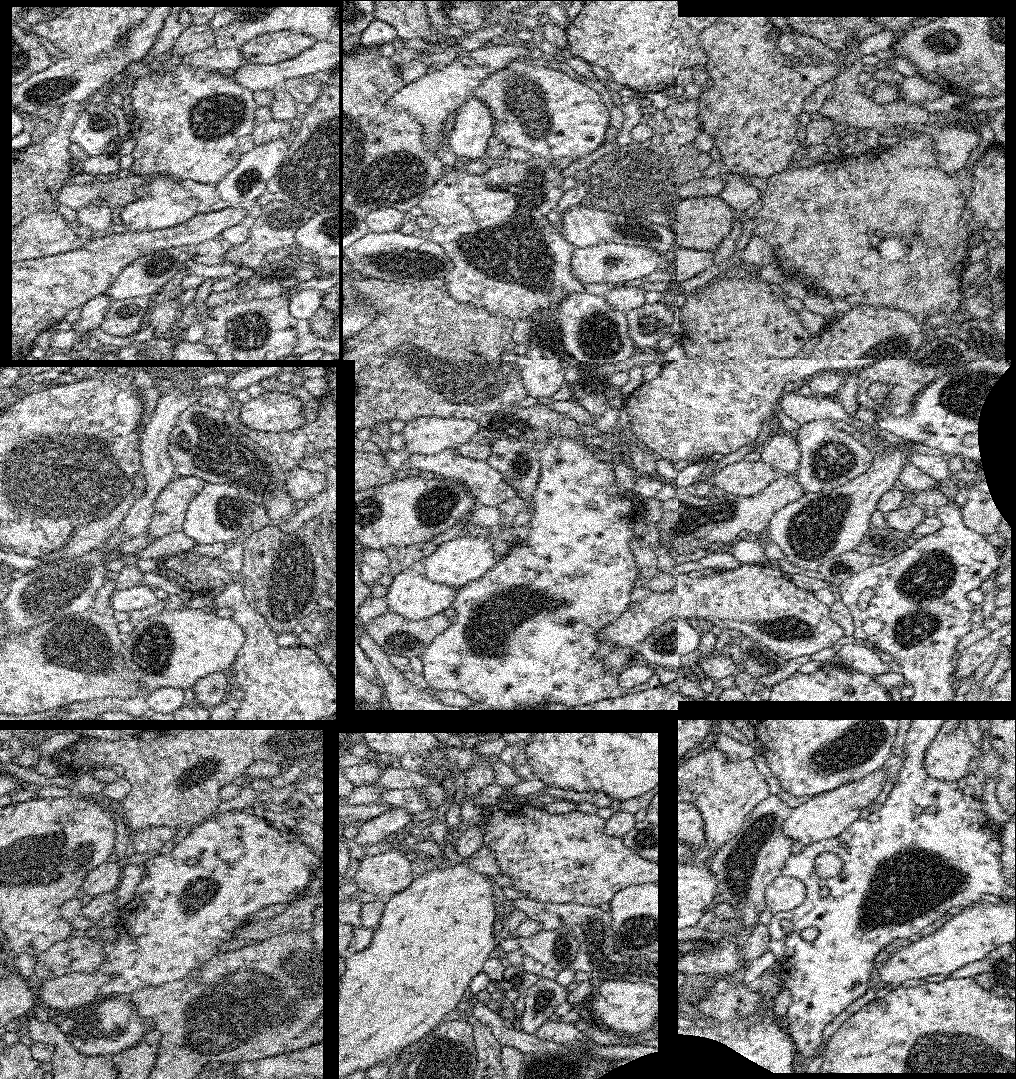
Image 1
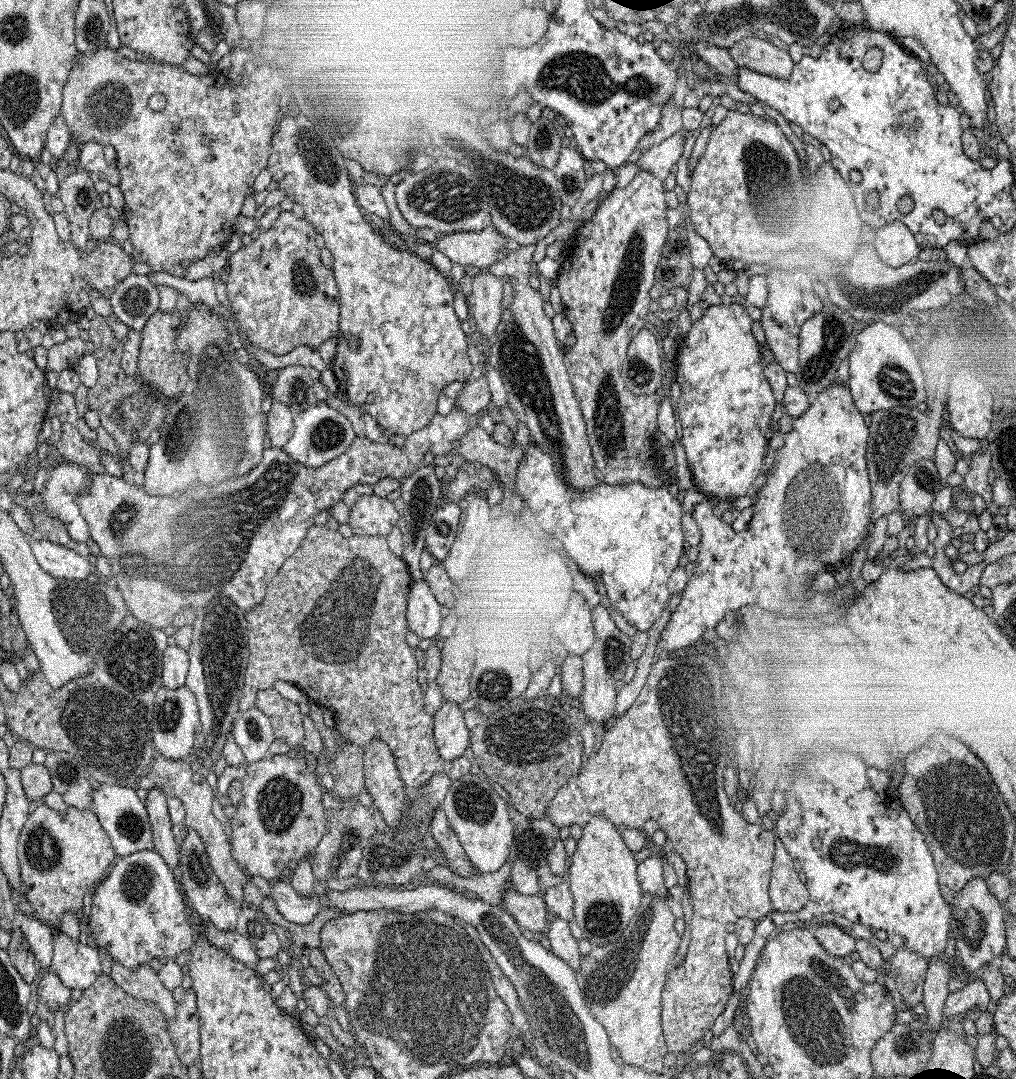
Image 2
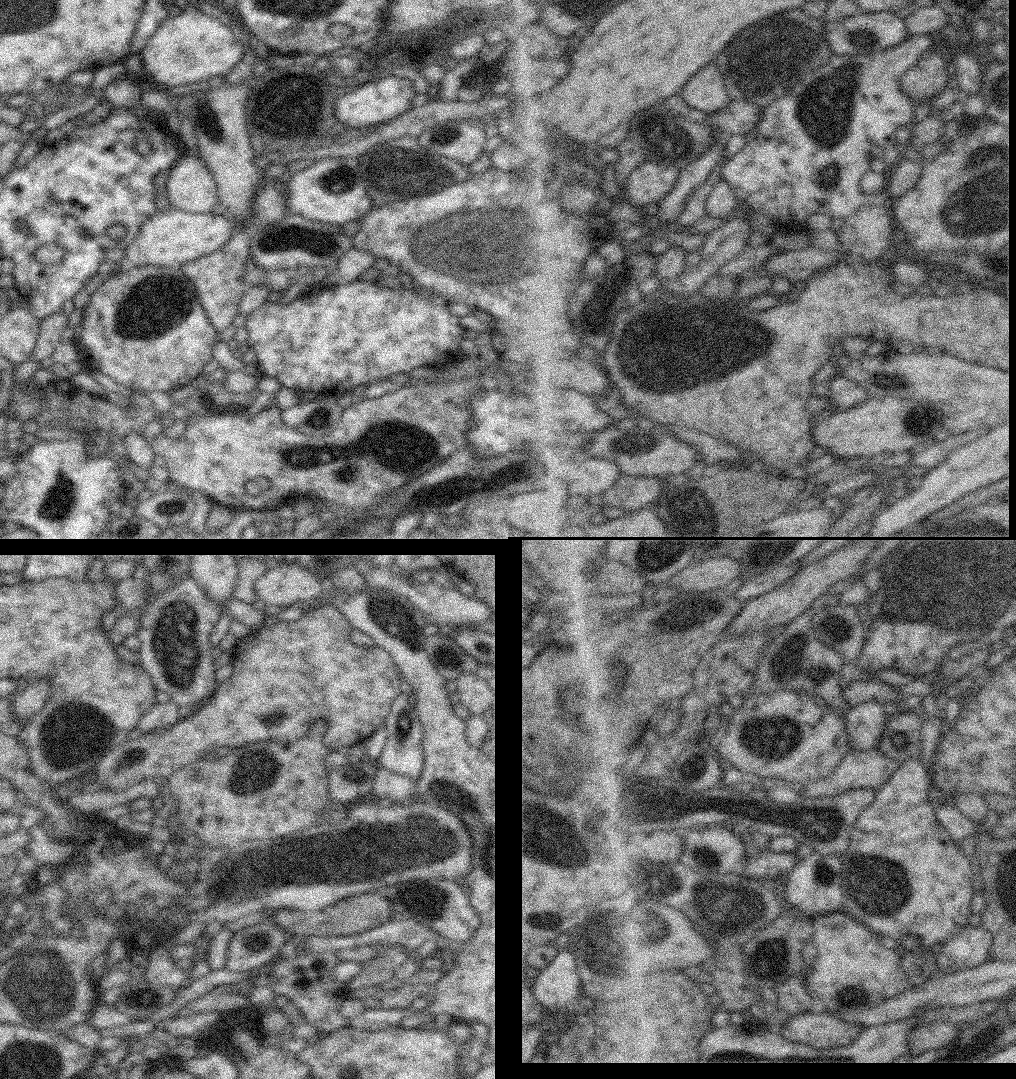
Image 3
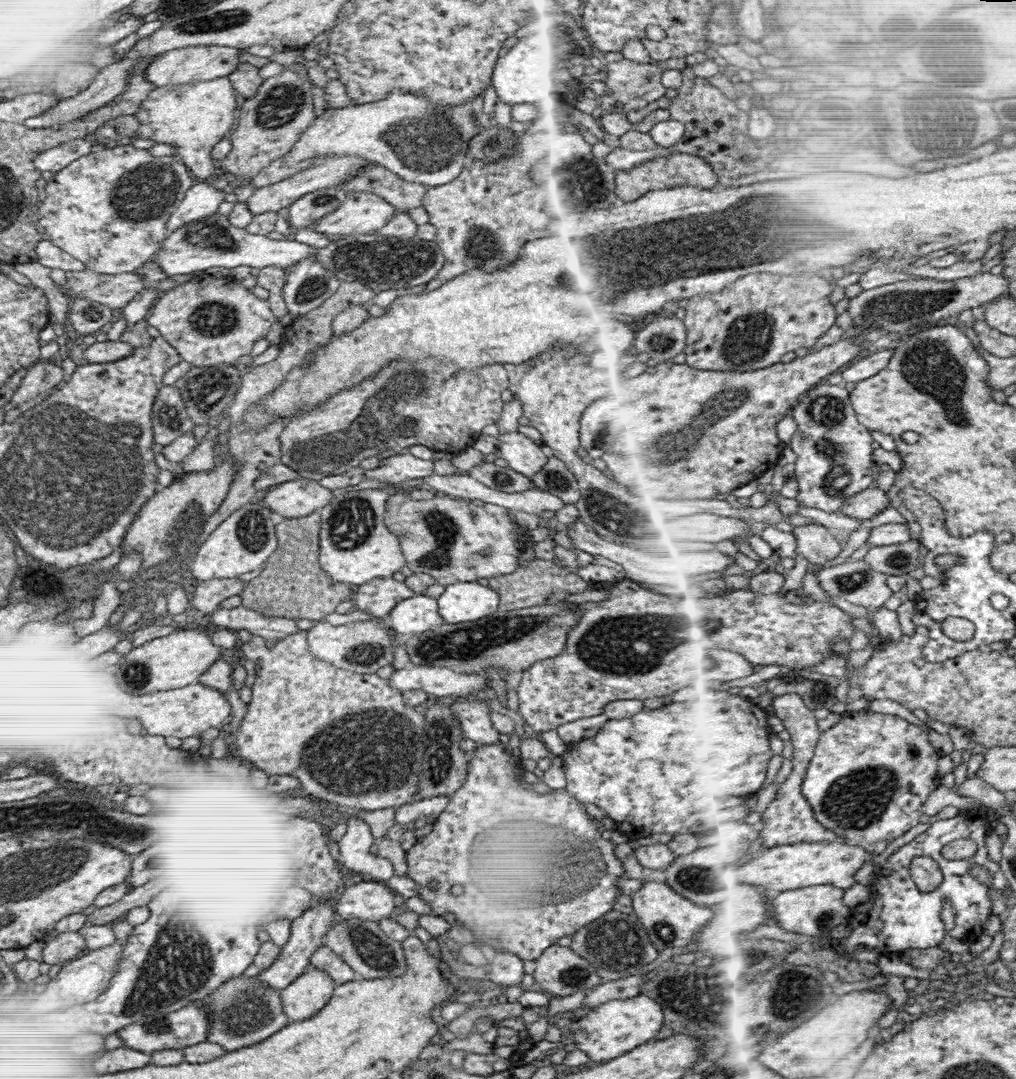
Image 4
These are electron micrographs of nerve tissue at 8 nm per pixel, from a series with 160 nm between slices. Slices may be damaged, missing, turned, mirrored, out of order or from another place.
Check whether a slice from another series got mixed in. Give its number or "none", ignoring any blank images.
none

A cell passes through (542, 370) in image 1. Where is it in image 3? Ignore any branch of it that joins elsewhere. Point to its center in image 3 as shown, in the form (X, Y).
(476, 695)

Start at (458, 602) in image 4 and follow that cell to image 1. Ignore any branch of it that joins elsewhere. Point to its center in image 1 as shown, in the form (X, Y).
(465, 560)

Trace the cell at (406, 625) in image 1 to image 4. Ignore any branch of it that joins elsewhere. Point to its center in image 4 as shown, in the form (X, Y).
(365, 647)

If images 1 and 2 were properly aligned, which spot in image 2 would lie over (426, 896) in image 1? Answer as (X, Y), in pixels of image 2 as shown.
(860, 619)

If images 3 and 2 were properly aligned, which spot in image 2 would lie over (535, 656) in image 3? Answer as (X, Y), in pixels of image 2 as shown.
(399, 566)

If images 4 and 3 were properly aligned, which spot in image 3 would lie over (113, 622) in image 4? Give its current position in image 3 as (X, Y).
(948, 460)

